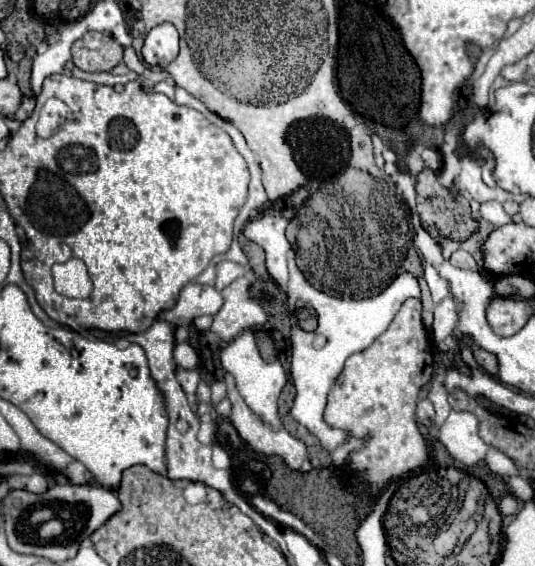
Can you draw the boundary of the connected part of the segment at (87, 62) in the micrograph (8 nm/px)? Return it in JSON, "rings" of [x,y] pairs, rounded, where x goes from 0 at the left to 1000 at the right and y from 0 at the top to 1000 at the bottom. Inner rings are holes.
{"rings":[[[168,55],[135,80],[135,108],[157,125],[209,125],[228,108],[228,80],[206,62]]]}

